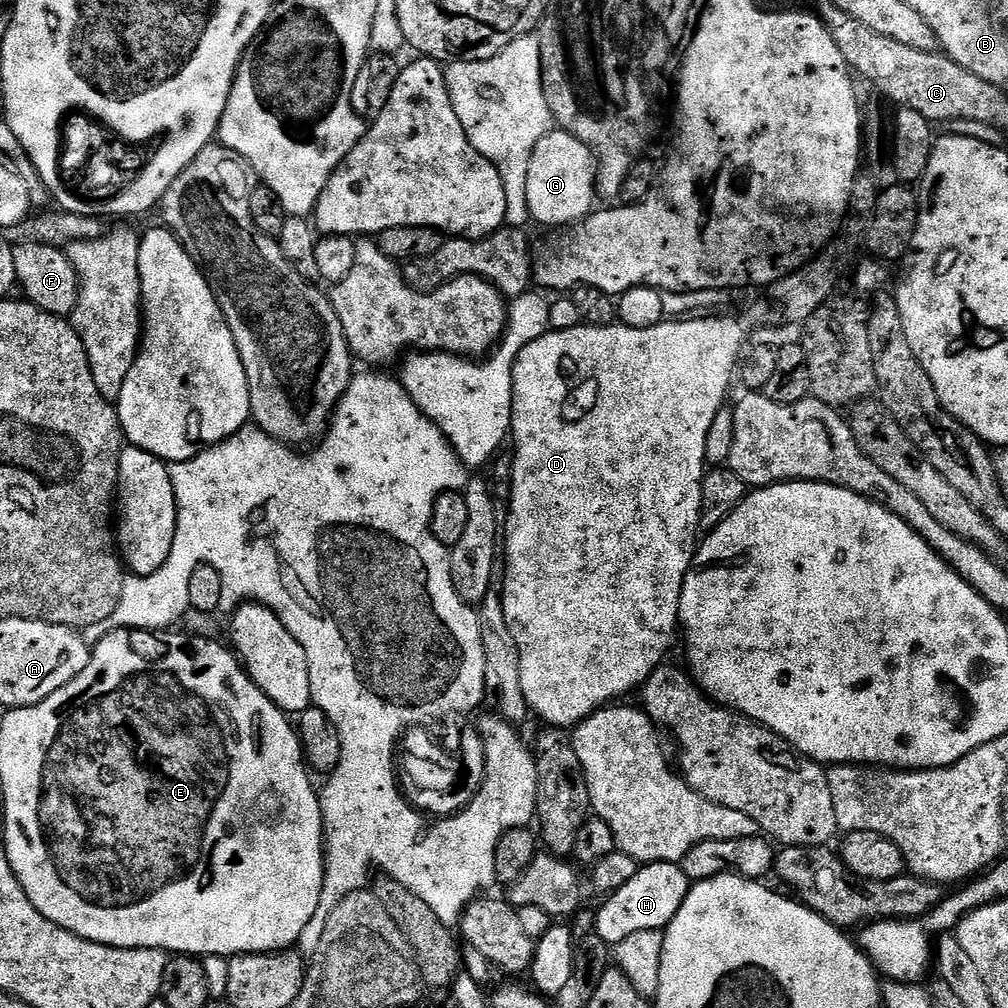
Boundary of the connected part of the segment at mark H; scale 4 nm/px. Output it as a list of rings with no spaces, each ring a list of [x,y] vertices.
[[[652,863],[639,867],[630,881],[611,893],[595,913],[595,935],[614,946],[639,930],[665,929],[681,908],[691,885],[679,863]]]

